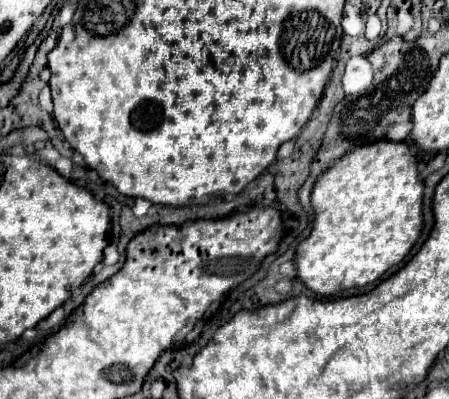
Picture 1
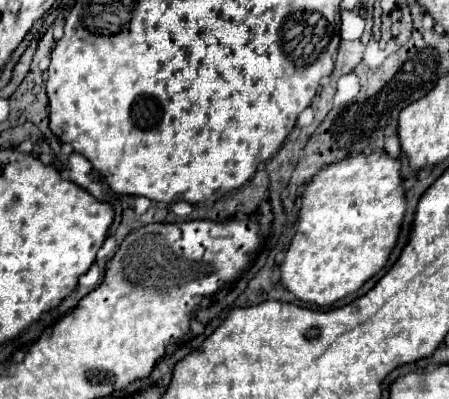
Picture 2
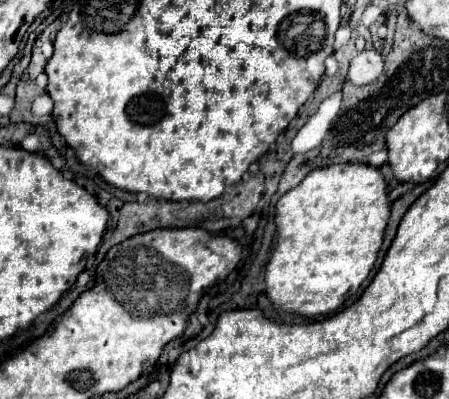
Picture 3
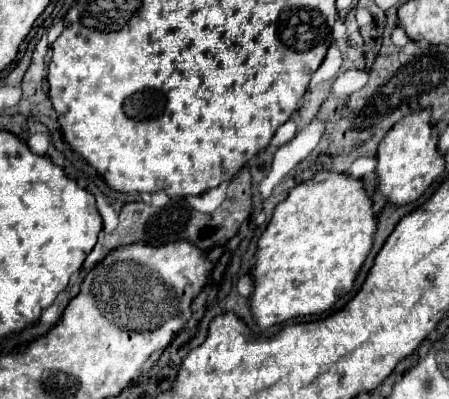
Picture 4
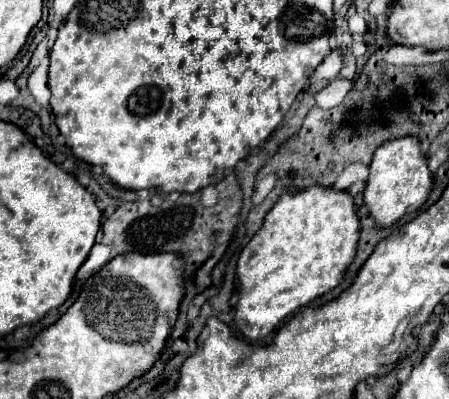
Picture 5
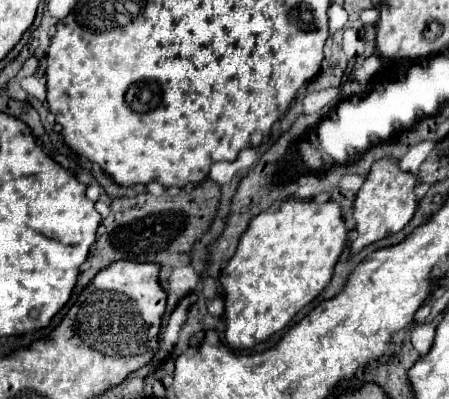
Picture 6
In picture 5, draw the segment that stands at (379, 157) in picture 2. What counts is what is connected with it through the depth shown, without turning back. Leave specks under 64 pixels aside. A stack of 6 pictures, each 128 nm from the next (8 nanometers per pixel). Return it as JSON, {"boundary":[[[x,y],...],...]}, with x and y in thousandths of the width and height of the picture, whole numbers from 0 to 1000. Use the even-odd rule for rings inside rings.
{"boundary":[[[699,461],[664,481],[628,486],[610,521],[592,536],[584,571],[561,591],[561,602],[543,617],[530,647],[526,687],[535,707],[530,727],[535,742],[521,802],[539,842],[561,857],[584,852],[597,837],[606,837],[646,787],[690,762],[699,747],[744,727],[762,707],[775,667],[793,642],[797,596],[802,596],[802,546],[793,536],[788,496],[771,476],[748,476],[739,466],[722,471]]]}

